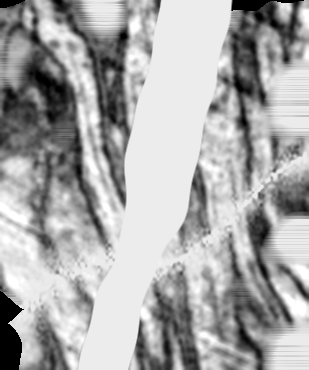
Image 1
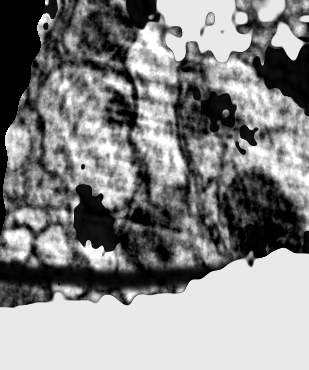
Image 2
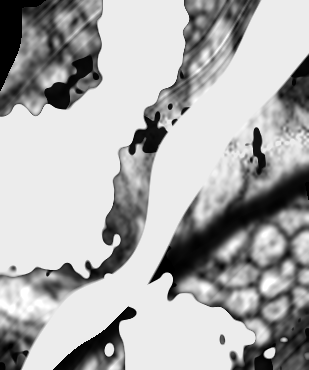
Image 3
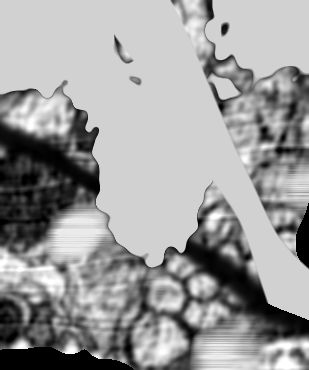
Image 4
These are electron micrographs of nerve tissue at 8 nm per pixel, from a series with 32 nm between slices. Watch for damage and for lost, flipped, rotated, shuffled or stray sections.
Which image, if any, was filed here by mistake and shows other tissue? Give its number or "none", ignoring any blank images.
1

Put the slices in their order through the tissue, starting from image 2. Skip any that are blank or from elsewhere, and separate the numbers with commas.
2, 4, 3

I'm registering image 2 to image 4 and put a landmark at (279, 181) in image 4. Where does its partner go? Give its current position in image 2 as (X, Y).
(37, 189)

